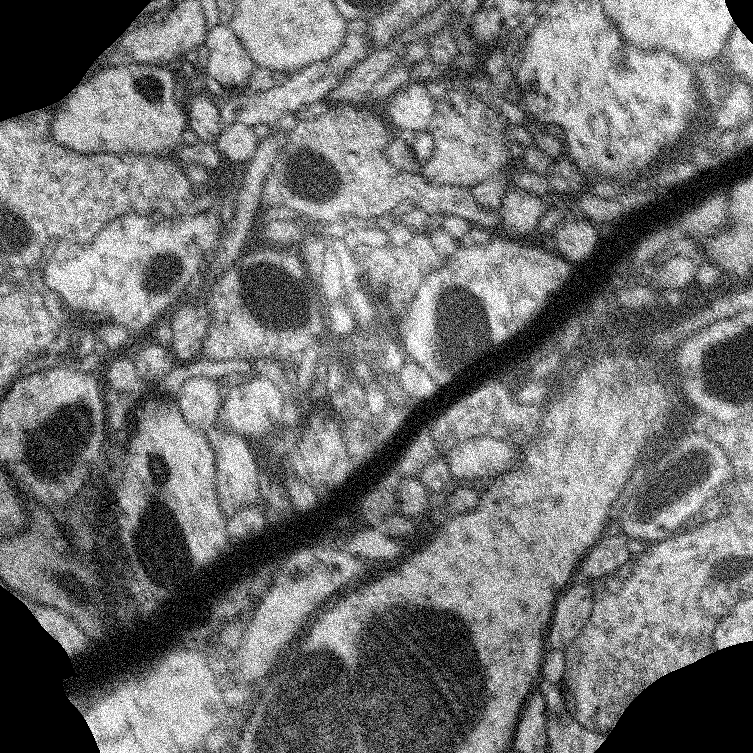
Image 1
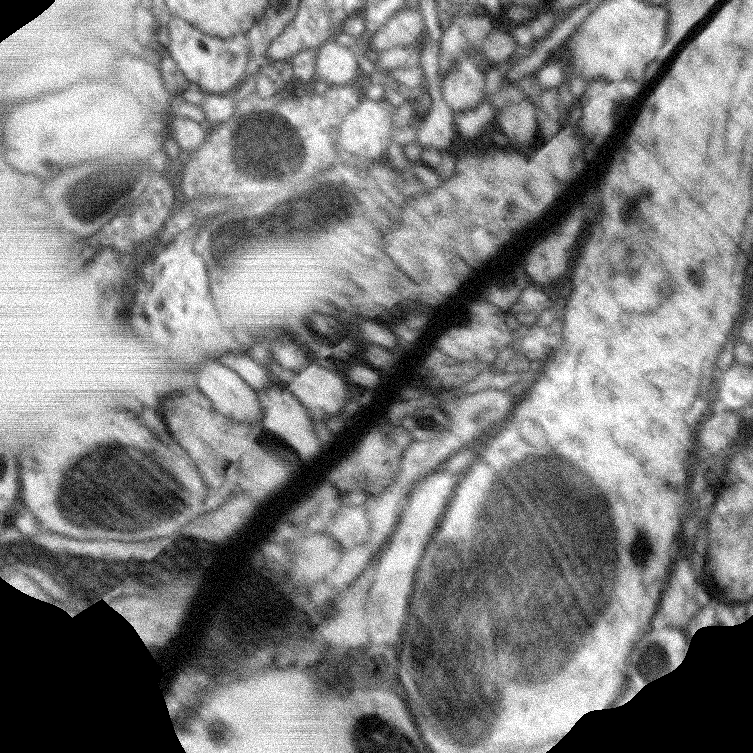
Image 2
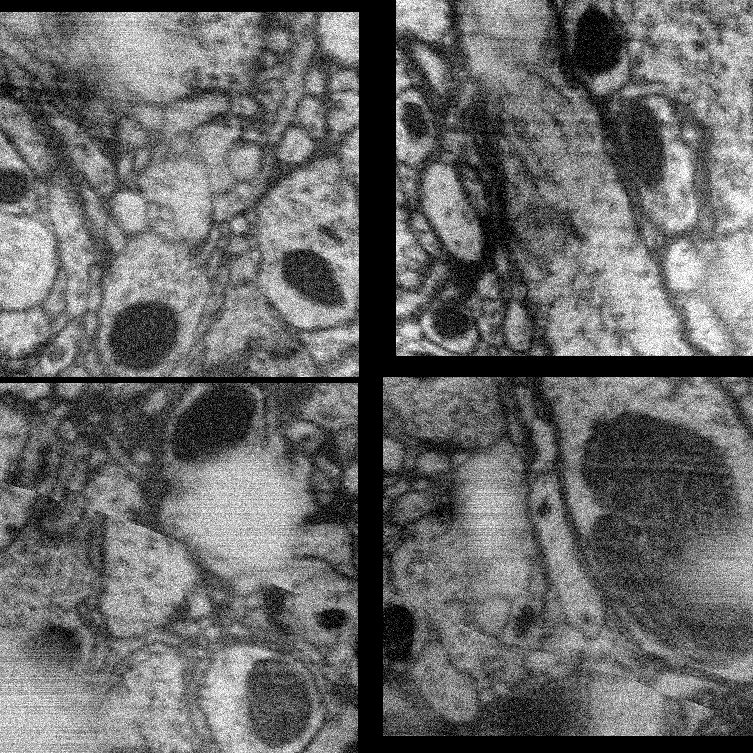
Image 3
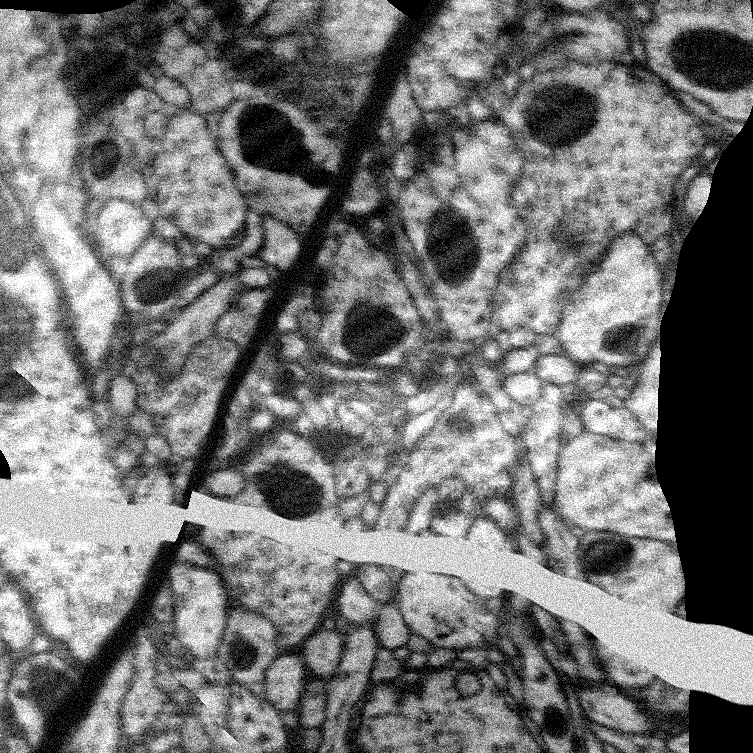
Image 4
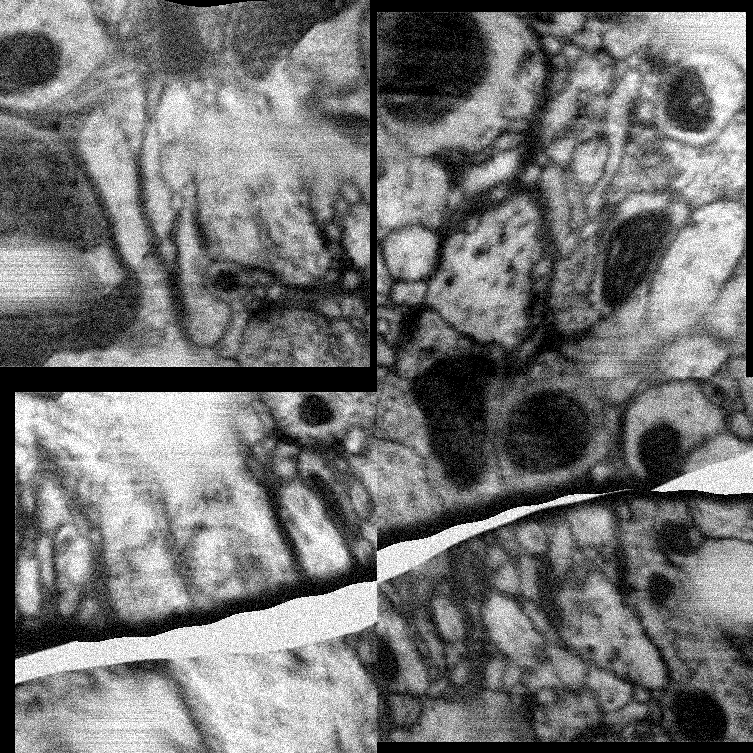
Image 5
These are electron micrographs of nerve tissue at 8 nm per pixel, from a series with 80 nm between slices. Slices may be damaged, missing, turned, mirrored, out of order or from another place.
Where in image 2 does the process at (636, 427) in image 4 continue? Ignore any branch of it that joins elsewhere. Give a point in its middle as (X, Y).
(217, 64)

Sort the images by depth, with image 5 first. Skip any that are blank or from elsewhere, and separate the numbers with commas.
5, 2, 3, 1, 4

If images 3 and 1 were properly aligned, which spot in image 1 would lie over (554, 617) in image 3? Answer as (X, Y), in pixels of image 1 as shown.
(213, 643)

